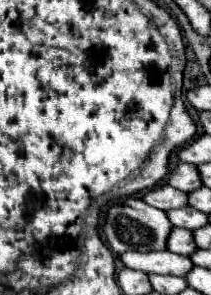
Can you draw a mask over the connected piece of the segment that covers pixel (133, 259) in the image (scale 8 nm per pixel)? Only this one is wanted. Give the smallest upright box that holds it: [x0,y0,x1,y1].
[122,250,194,276]

